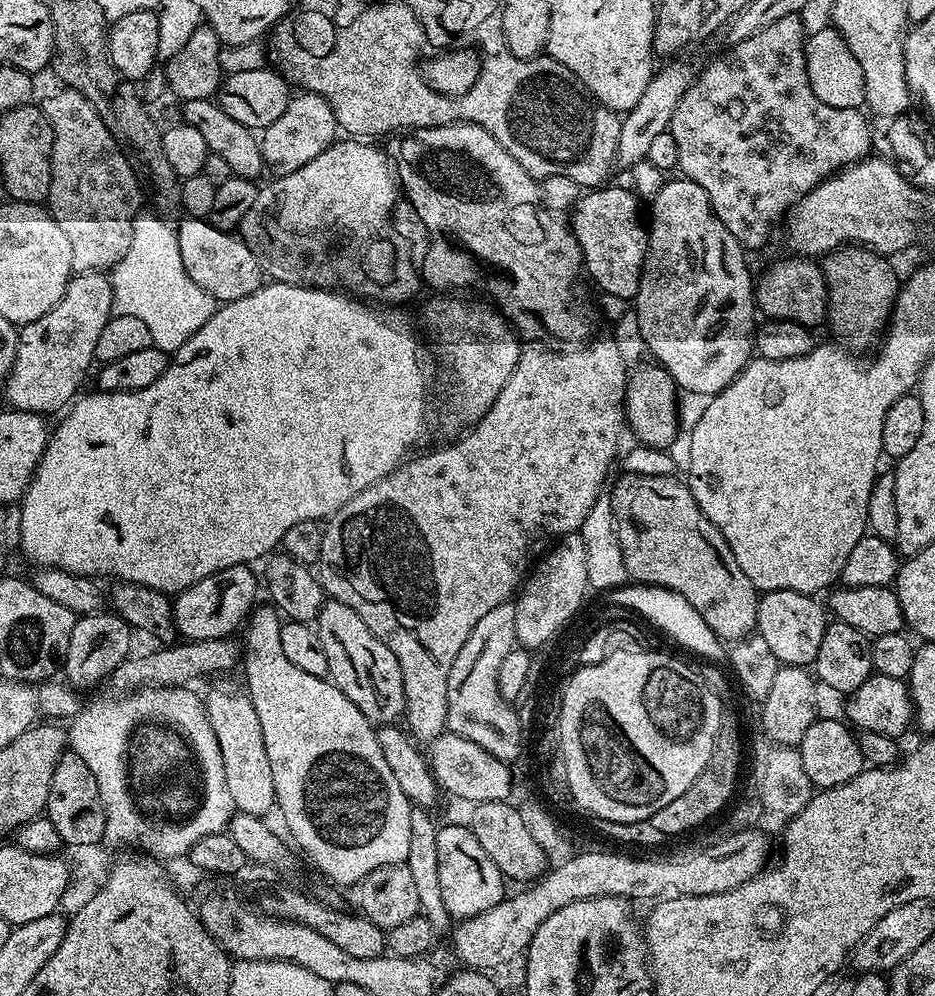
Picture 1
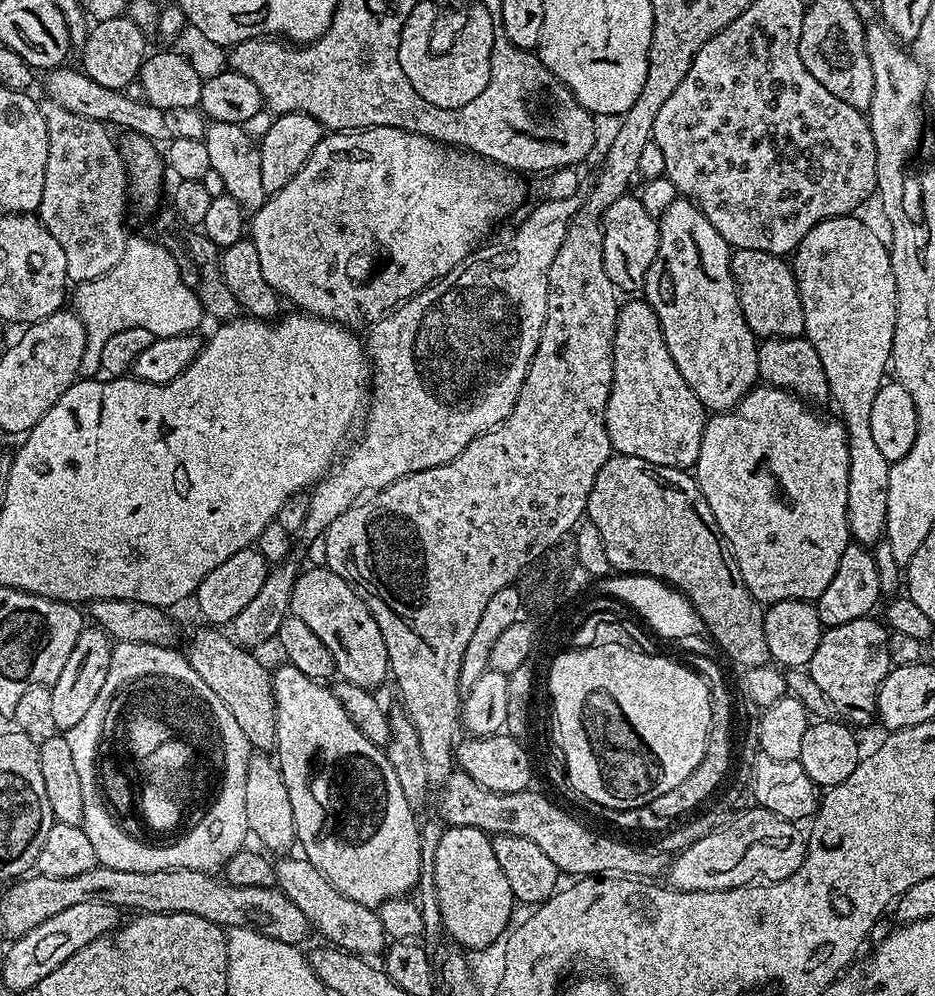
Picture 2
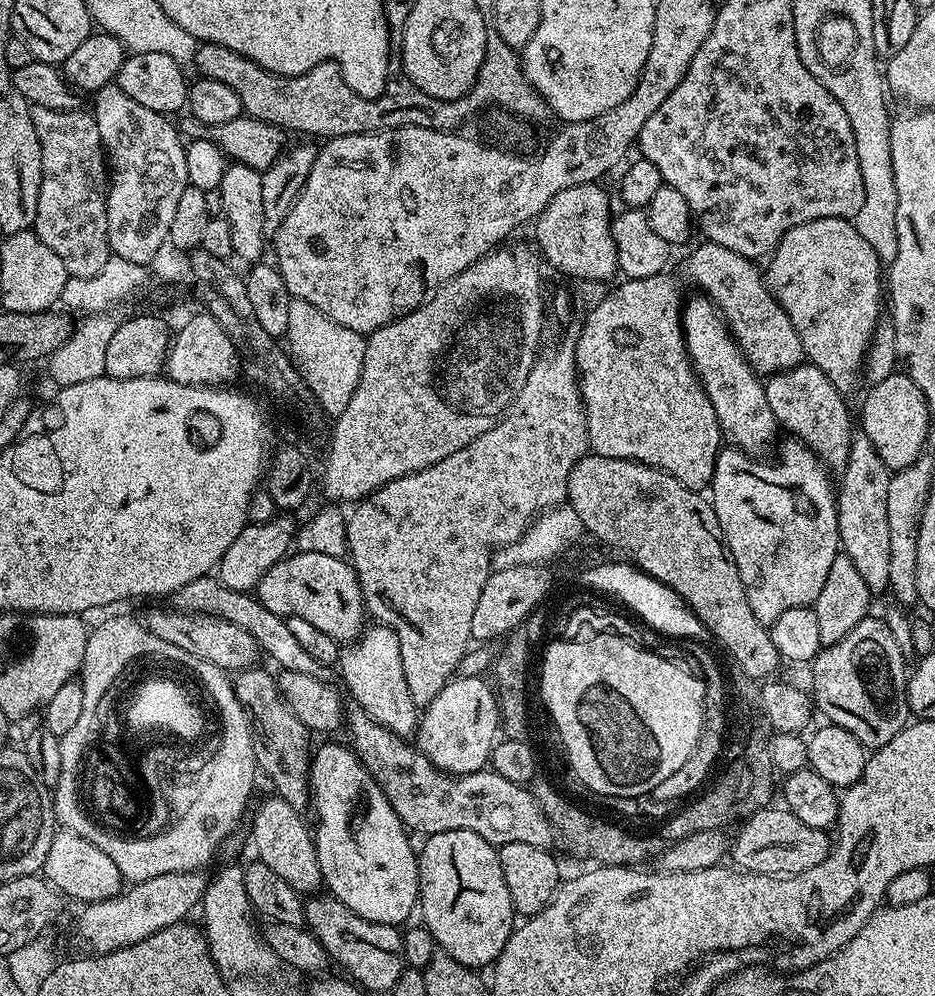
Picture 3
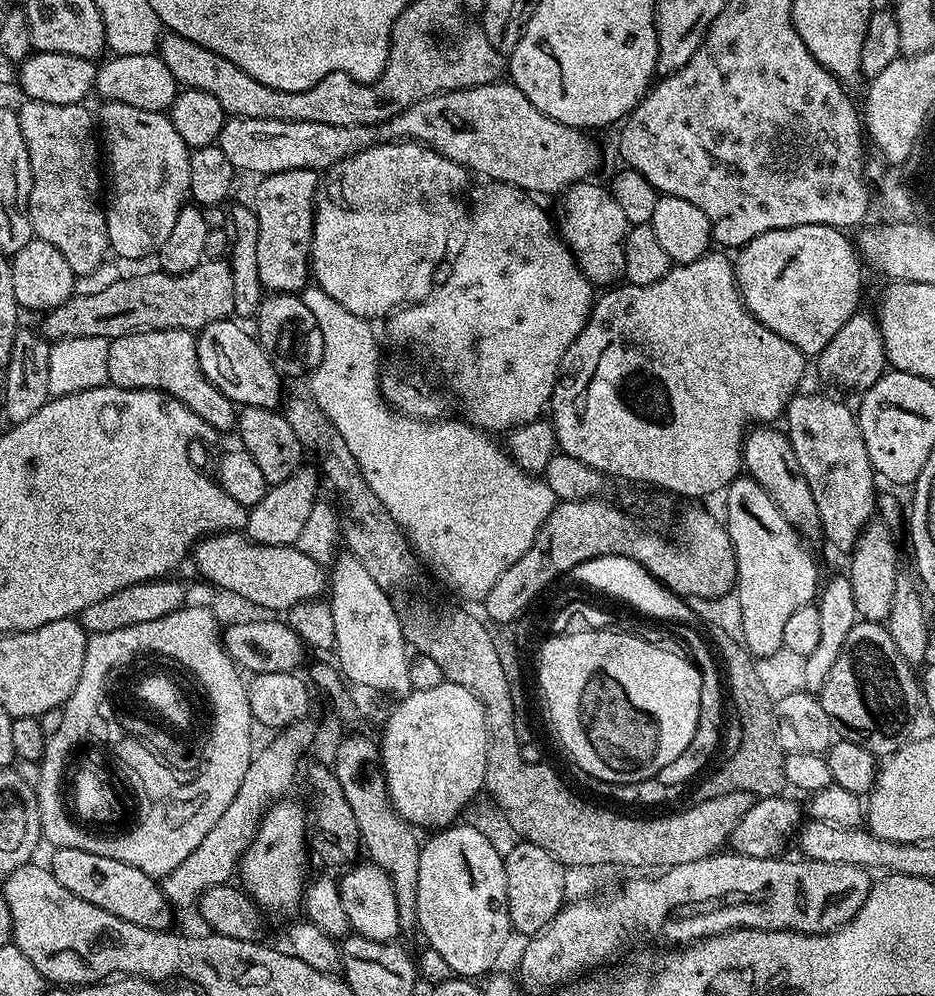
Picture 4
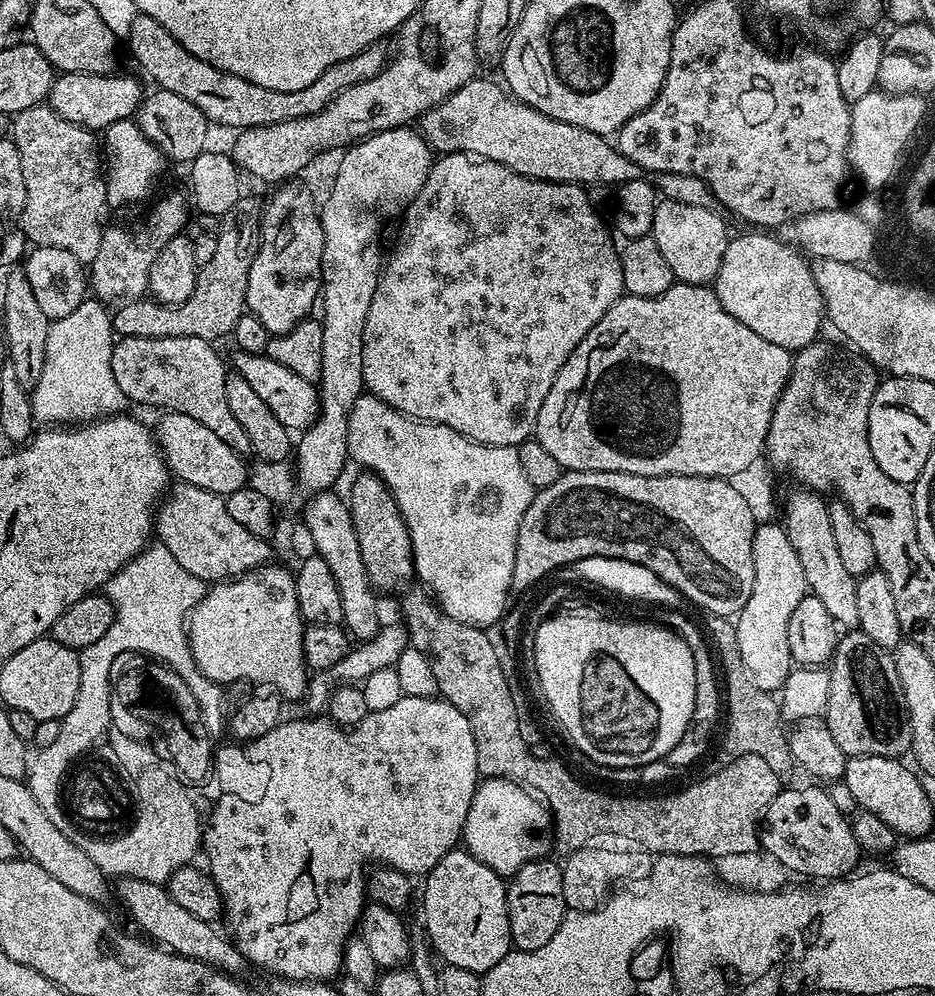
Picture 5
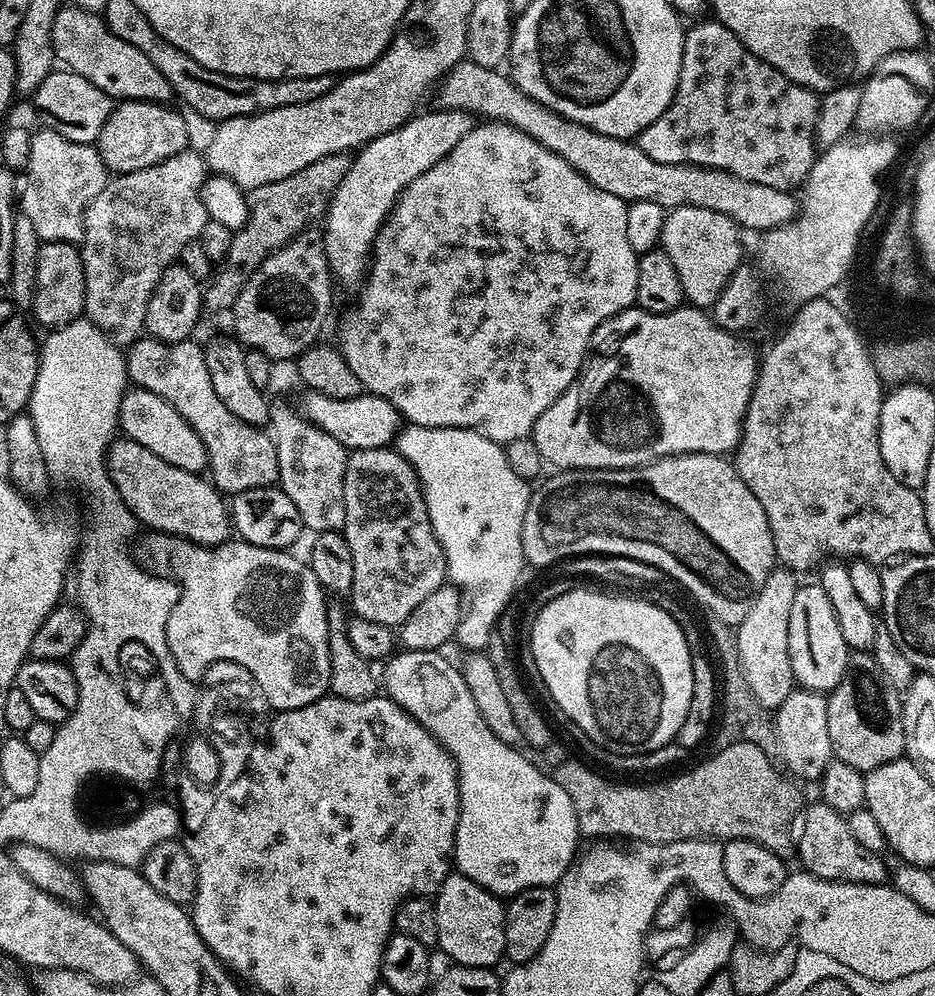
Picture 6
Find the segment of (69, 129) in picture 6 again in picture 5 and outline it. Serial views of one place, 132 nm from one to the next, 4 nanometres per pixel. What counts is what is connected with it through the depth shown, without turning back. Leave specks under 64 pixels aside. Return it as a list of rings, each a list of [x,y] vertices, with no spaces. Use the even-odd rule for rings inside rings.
[[[61,72],[52,84],[47,103],[62,118],[66,118],[66,122],[74,122],[83,128],[105,130],[119,120],[133,119],[146,95],[145,89],[140,89],[134,77],[120,75]]]

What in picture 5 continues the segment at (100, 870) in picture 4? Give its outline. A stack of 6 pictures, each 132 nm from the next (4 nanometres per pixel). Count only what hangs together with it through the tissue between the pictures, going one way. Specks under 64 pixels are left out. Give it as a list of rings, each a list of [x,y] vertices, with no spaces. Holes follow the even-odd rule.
[[[121,877],[117,881],[117,888],[115,885],[115,893],[116,890],[118,892],[118,896],[120,899],[123,900],[125,908],[128,910],[131,918],[145,931],[143,932],[147,937],[150,937],[151,939],[154,939],[155,941],[158,941],[161,945],[164,945],[166,948],[168,948],[169,951],[172,951],[175,955],[184,956],[184,957],[190,957],[194,958],[196,961],[202,961],[203,964],[208,964],[212,966],[213,968],[219,969],[221,972],[225,972],[228,975],[241,975],[241,971],[245,968],[247,969],[248,963],[245,959],[244,955],[240,951],[237,950],[235,944],[231,941],[231,939],[228,939],[225,935],[224,937],[215,929],[216,926],[211,922],[204,919],[200,919],[194,916],[194,914],[187,913],[185,909],[182,908],[182,906],[178,905],[178,902],[174,902],[172,898],[170,898],[167,889],[161,885],[156,883],[150,883],[146,882],[144,879],[136,879],[136,878],[128,878],[128,877]]]

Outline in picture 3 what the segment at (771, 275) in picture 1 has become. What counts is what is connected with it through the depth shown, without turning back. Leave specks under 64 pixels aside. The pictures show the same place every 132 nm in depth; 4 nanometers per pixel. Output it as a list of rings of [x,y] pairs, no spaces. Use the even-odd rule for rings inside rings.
[[[700,242],[689,254],[684,272],[700,287],[697,289],[720,309],[720,315],[727,320],[748,365],[761,377],[767,378],[798,366],[805,359],[805,354],[802,342],[798,342],[794,322],[790,322],[786,310],[782,310],[782,306],[772,297],[761,269],[759,272],[756,267],[748,257],[734,254],[734,250],[726,250],[726,246]]]

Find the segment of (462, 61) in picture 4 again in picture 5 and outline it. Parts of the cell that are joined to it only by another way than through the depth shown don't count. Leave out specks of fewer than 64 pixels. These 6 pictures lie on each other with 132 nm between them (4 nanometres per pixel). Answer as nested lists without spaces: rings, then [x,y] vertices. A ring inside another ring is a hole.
[[[138,14],[134,22],[130,22],[130,34],[126,38],[126,44],[132,51],[133,58],[140,63],[141,70],[153,80],[156,88],[165,88],[170,90],[170,94],[186,98],[186,102],[194,102],[194,106],[198,106],[198,110],[206,114],[209,122],[236,126],[239,130],[318,114],[335,96],[342,94],[342,90],[378,75],[390,59],[389,49],[387,52],[383,43],[371,44],[366,51],[354,54],[354,58],[334,62],[334,66],[330,66],[330,70],[326,70],[317,80],[310,82],[306,90],[287,92],[266,90],[266,86],[254,86],[254,82],[246,82],[246,78],[238,78],[234,74],[202,62],[202,58],[190,54],[190,50],[186,50],[178,43],[174,34],[166,30],[166,26],[154,22],[154,18],[149,16]]]

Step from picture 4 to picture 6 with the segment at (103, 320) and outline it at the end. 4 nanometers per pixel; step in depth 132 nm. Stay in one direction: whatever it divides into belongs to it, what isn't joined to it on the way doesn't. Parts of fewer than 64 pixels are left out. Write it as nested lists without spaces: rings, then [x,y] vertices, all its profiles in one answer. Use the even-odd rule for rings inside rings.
[[[339,152],[318,162],[310,162],[310,166],[298,170],[298,174],[290,174],[290,178],[247,189],[248,221],[233,231],[232,241],[222,263],[213,271],[204,288],[204,306],[209,313],[227,313],[231,310],[242,286],[255,274],[258,266],[262,266],[265,258],[271,252],[286,247],[295,236],[323,217],[342,178],[346,178],[349,163],[349,157]]]

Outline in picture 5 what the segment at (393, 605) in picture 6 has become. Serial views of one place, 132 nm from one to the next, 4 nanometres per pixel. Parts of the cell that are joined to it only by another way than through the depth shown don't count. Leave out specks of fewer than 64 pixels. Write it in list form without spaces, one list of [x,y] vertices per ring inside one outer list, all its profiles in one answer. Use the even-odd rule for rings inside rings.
[[[367,470],[352,484],[352,493],[347,493],[346,503],[352,510],[354,530],[358,534],[358,546],[362,549],[362,562],[366,566],[368,581],[377,593],[403,589],[414,576],[412,538],[406,522],[398,510],[394,494],[374,472]]]

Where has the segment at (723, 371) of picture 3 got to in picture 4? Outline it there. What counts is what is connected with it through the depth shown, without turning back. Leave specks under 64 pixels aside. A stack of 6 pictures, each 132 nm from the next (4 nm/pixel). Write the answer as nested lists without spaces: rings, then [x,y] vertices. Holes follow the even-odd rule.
[[[756,426],[744,438],[744,463],[747,475],[758,481],[762,490],[766,490],[788,522],[796,527],[797,532],[805,538],[811,538],[820,532],[818,506],[814,506],[814,494],[810,494],[810,482],[798,466],[794,455],[794,446],[790,446],[787,435],[776,426]]]

